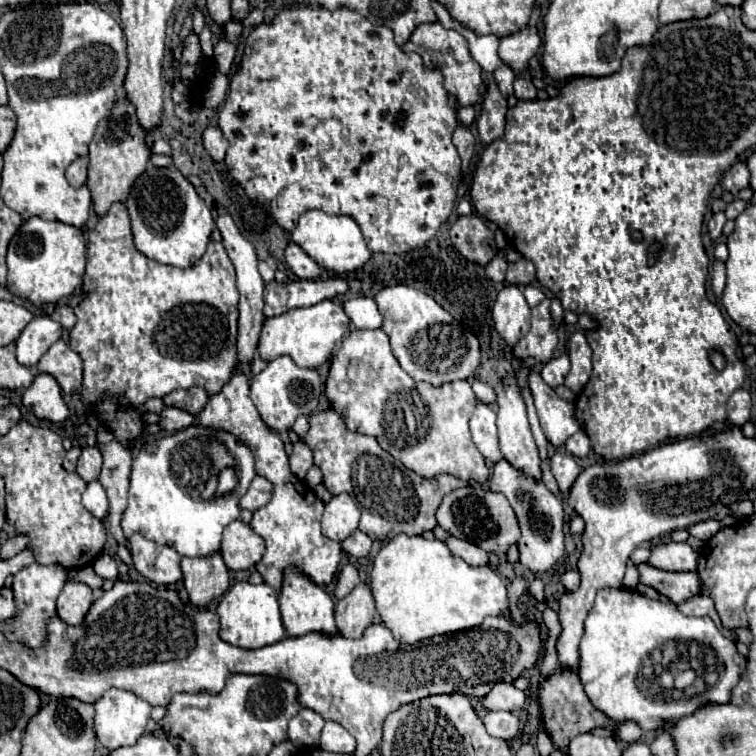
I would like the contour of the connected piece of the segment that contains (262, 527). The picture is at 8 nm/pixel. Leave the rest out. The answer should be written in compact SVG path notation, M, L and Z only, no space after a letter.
M243 367L241 373L235 373L231 377L231 381L223 387L221 393L209 399L209 403L203 407L203 411L195 415L195 419L203 427L221 429L235 435L237 441L241 441L253 451L255 473L267 477L267 481L273 483L271 501L261 509L257 509L251 519L251 529L255 529L255 533L259 533L259 537L263 537L265 541L265 555L255 565L255 569L261 573L263 581L271 585L277 593L281 591L283 573L287 567L297 567L315 585L321 587L331 585L341 565L341 543L323 537L321 533L323 501L319 501L315 491L311 487L305 487L305 483L289 471L289 461L283 449L283 441L261 421L249 397L247 377L249 377L249 367Z

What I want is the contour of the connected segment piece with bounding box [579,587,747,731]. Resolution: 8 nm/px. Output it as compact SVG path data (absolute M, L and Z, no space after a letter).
M609 587L597 593L593 609L585 619L585 633L579 645L579 679L593 707L613 721L637 721L645 731L675 725L675 721L701 709L703 701L677 701L675 705L657 707L655 711L651 711L651 705L641 705L639 711L639 665L643 665L643 657L647 657L655 645L663 645L663 641L703 641L703 645L711 645L715 657L719 657L719 665L723 665L723 673L719 673L719 685L707 693L707 705L723 705L729 701L731 689L745 671L747 659L737 653L736 643L725 637L709 617L687 617L675 607L653 601L633 589Z

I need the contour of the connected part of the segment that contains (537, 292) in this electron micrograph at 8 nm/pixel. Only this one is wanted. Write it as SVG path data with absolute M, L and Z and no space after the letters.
M533 285L523 287L523 295L525 295L529 307L535 307L535 305L539 305L545 299L545 293L539 287L533 287Z

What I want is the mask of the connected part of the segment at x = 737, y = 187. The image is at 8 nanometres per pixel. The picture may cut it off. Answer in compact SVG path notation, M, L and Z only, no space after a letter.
M737 161L735 165L731 165L731 169L723 175L723 181L721 181L721 187L723 191L729 191L733 195L737 195L741 189L747 189L751 183L751 175L749 175L749 169L743 161Z

